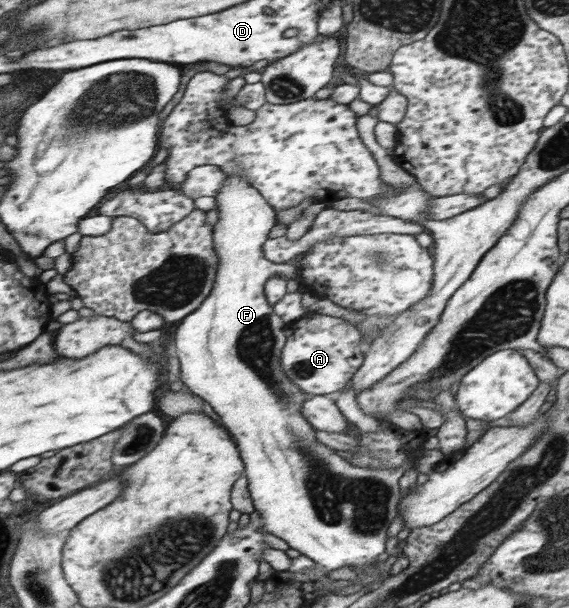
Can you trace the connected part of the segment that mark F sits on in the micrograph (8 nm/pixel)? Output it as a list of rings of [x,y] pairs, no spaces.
[[[235,172],[226,174],[224,185],[213,197],[220,216],[214,224],[214,248],[220,263],[214,290],[197,311],[175,327],[181,382],[185,389],[209,402],[236,438],[246,464],[247,490],[254,510],[265,522],[264,531],[283,539],[291,548],[325,568],[337,570],[341,566],[353,566],[359,582],[373,591],[389,576],[389,570],[383,568],[381,572],[377,568],[377,558],[385,552],[389,524],[397,518],[397,504],[401,500],[399,478],[412,468],[411,461],[405,460],[399,469],[359,467],[317,439],[317,431],[303,415],[303,406],[312,395],[293,384],[283,369],[281,354],[286,344],[286,322],[275,314],[266,299],[267,281],[275,276],[293,279],[298,269],[287,262],[275,264],[264,255],[265,240],[269,238],[271,226],[275,226],[275,210],[245,176]]]

